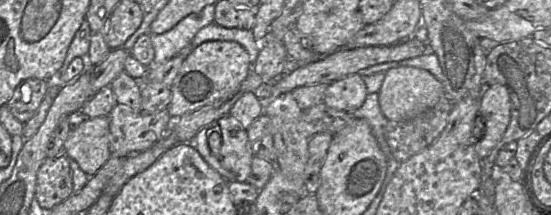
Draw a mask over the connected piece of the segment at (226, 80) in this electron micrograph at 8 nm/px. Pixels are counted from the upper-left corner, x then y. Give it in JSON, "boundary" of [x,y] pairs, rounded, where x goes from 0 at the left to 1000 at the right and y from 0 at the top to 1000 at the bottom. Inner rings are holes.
{"boundary":[[[377,191],[356,219],[334,279],[309,414],[312,460],[301,502],[312,549],[414,456],[434,423],[436,395],[457,326],[448,237],[430,195]]]}

